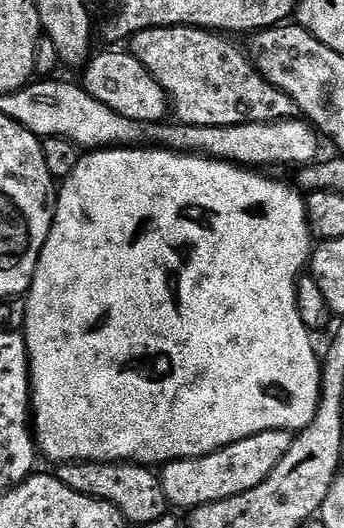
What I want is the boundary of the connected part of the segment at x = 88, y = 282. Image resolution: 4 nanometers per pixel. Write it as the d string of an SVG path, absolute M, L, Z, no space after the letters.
M106 148L94 150L80 155L82 158L73 166L69 179L60 183L59 193L55 198L53 211L53 227L43 244L43 252L39 256L39 264L33 273L33 282L27 291L29 303L25 306L25 327L23 333L29 349L29 378L33 382L31 399L31 422L35 427L35 437L42 455L45 454L53 464L67 462L136 462L139 466L160 468L167 462L207 456L219 448L227 448L239 440L247 440L247 436L255 436L268 430L287 430L300 432L313 425L317 412L321 409L323 397L323 379L321 377L322 359L319 350L313 347L313 338L305 327L305 318L301 315L301 306L297 303L297 277L301 269L308 267L315 249L315 235L309 226L309 208L307 198L296 185L288 186L285 182L276 182L268 178L268 173L258 172L240 164L221 162L215 158L200 158L198 154L176 154L174 150L160 148Z

